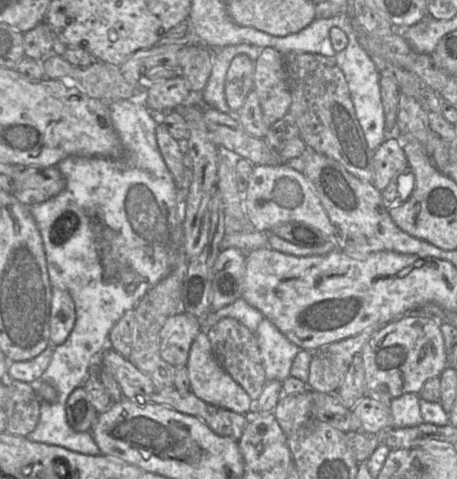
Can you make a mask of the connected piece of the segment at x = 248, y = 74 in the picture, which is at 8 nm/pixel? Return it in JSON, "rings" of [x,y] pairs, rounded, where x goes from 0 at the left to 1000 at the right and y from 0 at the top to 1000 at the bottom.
{"rings":[[[540,115],[510,121],[495,157],[492,203],[505,238],[516,240],[554,186],[560,132]]]}

